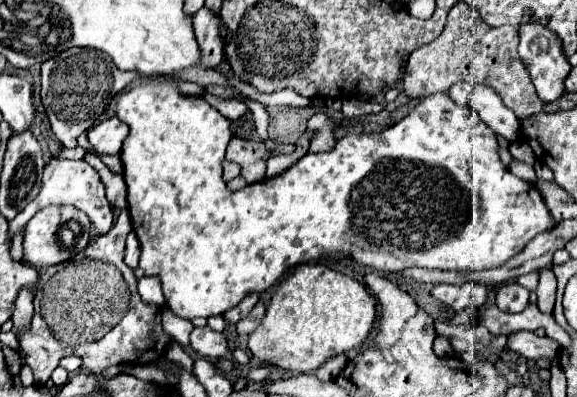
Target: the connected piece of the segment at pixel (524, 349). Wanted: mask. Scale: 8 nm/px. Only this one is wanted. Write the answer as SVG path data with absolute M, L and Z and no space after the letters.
M518 330L518 332L512 332L508 336L508 350L528 358L528 360L534 360L538 356L546 356L550 360L558 360L558 352L560 352L560 346L558 342L554 342L552 338L540 338L536 336L534 332L526 332L526 330Z

